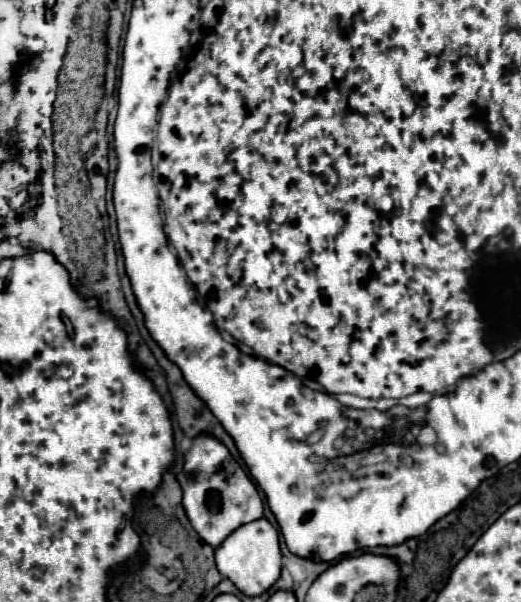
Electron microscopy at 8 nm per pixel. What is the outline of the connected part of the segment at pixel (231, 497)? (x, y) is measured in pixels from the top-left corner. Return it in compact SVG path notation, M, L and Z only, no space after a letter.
M201 433L193 439L191 447L183 455L181 473L187 474L187 483L182 486L182 504L193 529L211 547L219 547L223 539L239 525L263 517L263 501L257 487L231 457L229 449L213 435Z

